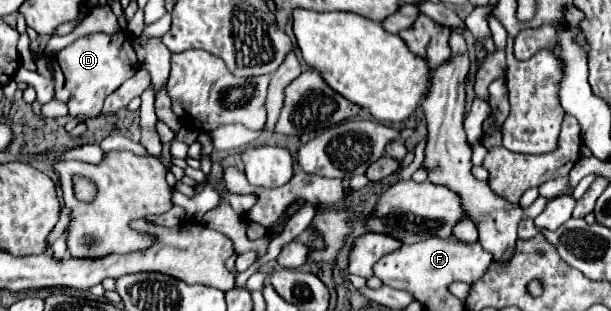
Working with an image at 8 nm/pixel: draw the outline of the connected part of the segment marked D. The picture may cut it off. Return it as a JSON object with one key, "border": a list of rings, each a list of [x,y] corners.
{"border":[[[119,31],[115,35],[93,33],[79,37],[75,43],[67,45],[53,57],[51,65],[55,79],[55,99],[63,101],[69,107],[71,117],[97,117],[101,113],[105,97],[137,73],[139,61],[131,41],[131,35],[125,31]]]}

